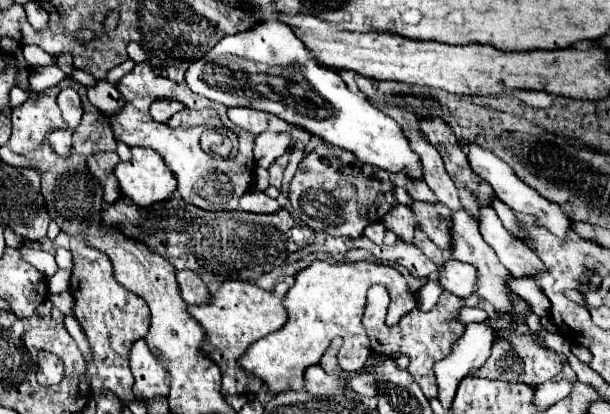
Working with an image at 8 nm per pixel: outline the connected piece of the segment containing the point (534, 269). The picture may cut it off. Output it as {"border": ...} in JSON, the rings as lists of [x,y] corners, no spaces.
{"border":[[[482,207],[480,233],[496,251],[500,263],[504,263],[514,277],[534,277],[536,273],[546,271],[546,265],[540,261],[540,257],[530,247],[520,243],[508,229],[504,229],[496,211],[490,207]]]}

